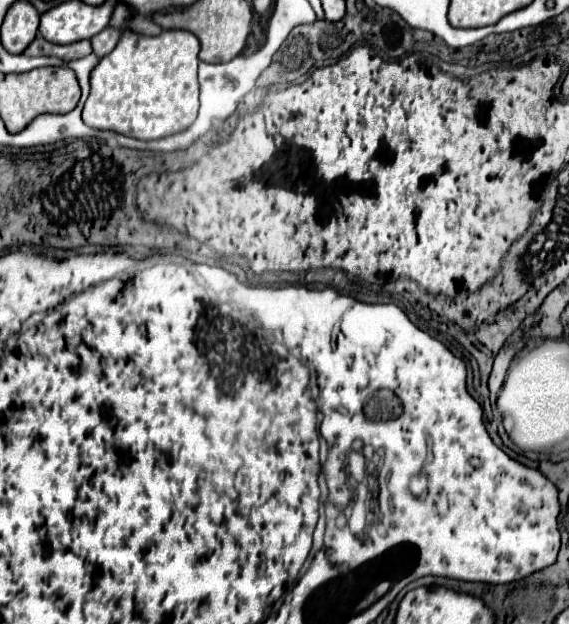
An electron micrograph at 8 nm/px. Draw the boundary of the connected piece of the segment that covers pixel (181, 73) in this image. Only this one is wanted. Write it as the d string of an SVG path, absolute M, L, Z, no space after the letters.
M123 31L119 45L91 73L91 93L83 121L93 129L109 129L127 137L153 141L191 127L199 109L197 83L199 39L189 31L163 31L157 37Z

